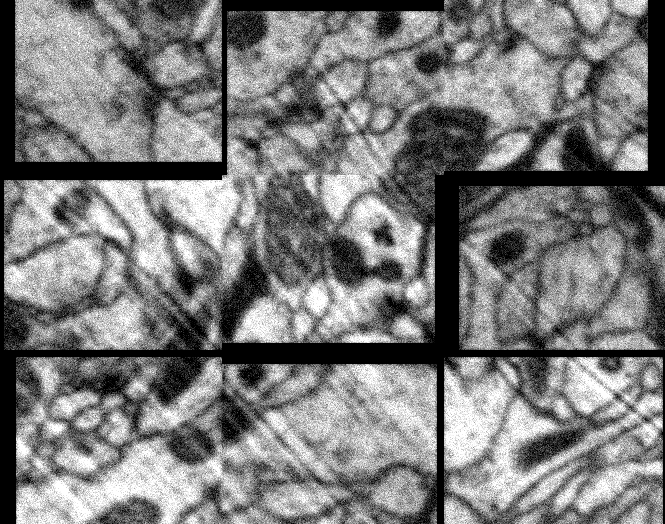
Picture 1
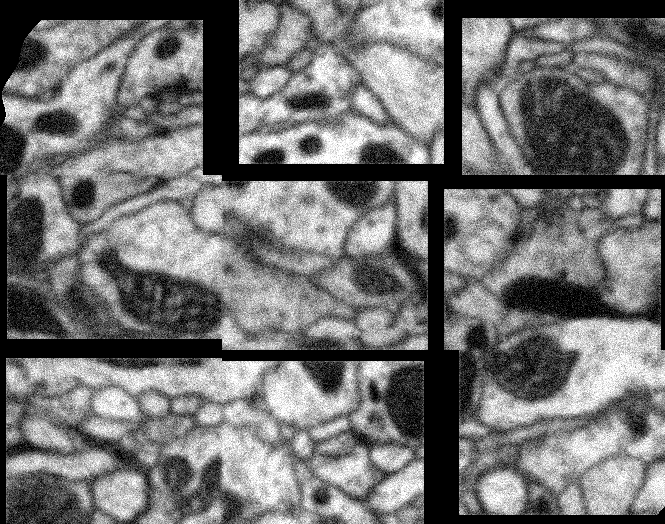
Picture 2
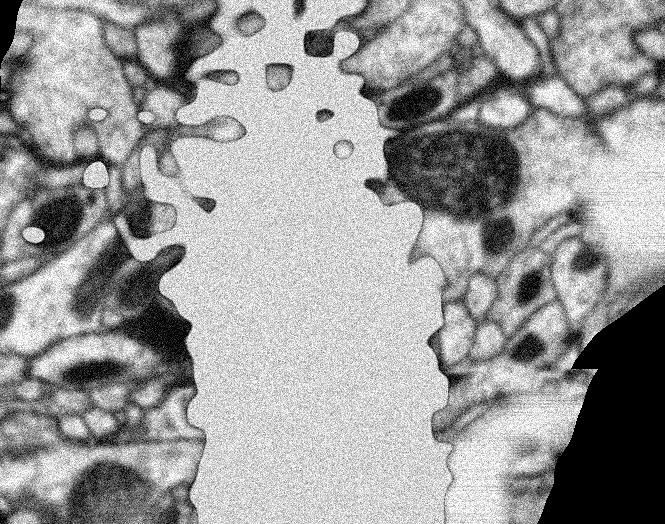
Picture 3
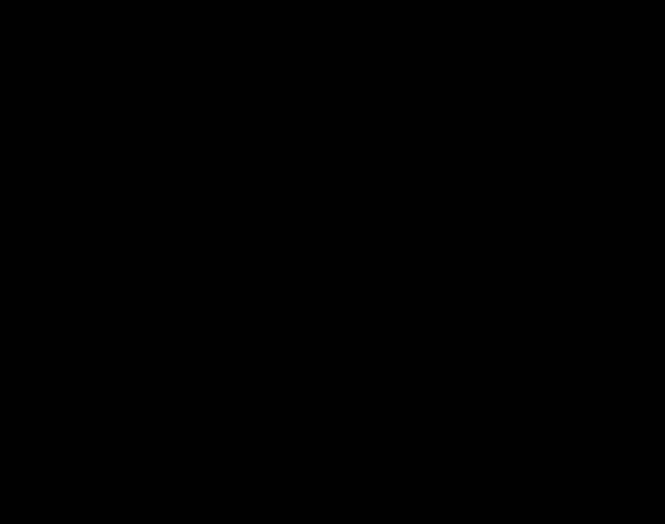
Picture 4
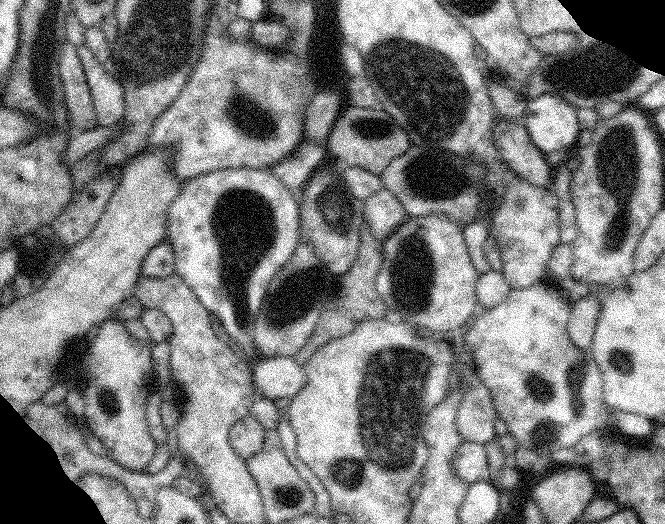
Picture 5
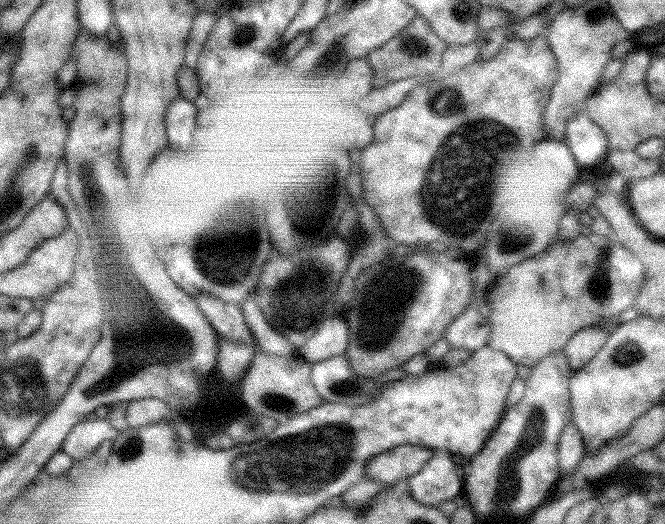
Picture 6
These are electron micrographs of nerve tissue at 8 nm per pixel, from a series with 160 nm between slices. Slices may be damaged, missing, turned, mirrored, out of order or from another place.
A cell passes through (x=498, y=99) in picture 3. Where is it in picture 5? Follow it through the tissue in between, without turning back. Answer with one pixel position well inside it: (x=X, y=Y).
(x=469, y=464)

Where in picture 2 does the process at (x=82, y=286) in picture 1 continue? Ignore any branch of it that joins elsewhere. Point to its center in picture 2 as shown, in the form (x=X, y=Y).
(x=522, y=47)

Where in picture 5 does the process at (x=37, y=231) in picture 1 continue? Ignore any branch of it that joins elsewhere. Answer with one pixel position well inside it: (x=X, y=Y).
(x=80, y=110)

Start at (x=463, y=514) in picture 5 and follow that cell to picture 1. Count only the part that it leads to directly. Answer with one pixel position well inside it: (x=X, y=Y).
(x=572, y=77)

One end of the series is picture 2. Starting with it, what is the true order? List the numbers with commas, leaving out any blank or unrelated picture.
2, 5, 6, 3, 1

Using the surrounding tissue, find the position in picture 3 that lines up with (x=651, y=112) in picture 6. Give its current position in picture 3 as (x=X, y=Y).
(x=597, y=27)

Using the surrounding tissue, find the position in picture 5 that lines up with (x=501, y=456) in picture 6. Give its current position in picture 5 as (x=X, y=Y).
(x=587, y=203)

